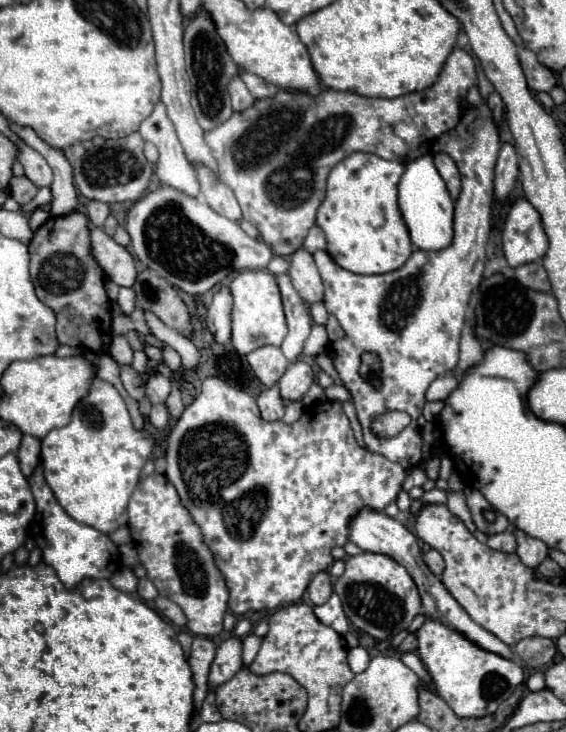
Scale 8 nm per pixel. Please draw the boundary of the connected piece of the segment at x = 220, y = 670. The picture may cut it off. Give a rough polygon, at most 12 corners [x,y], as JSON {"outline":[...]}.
{"outline":[[241,641],[217,649],[209,685],[227,683],[241,667]]}

